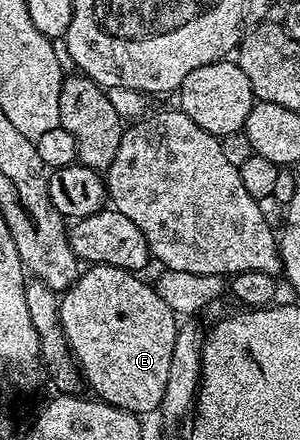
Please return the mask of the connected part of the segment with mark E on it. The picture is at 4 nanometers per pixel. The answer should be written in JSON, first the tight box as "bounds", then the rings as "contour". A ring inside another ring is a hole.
{"bounds":[59,264,177,415],"contour":[[[92,264],[80,272],[79,278],[59,298],[63,334],[89,389],[91,385],[90,392],[98,400],[136,415],[154,414],[159,408],[165,395],[177,328],[177,314],[161,299],[156,286],[146,285],[141,278],[139,273],[121,267]]]}

